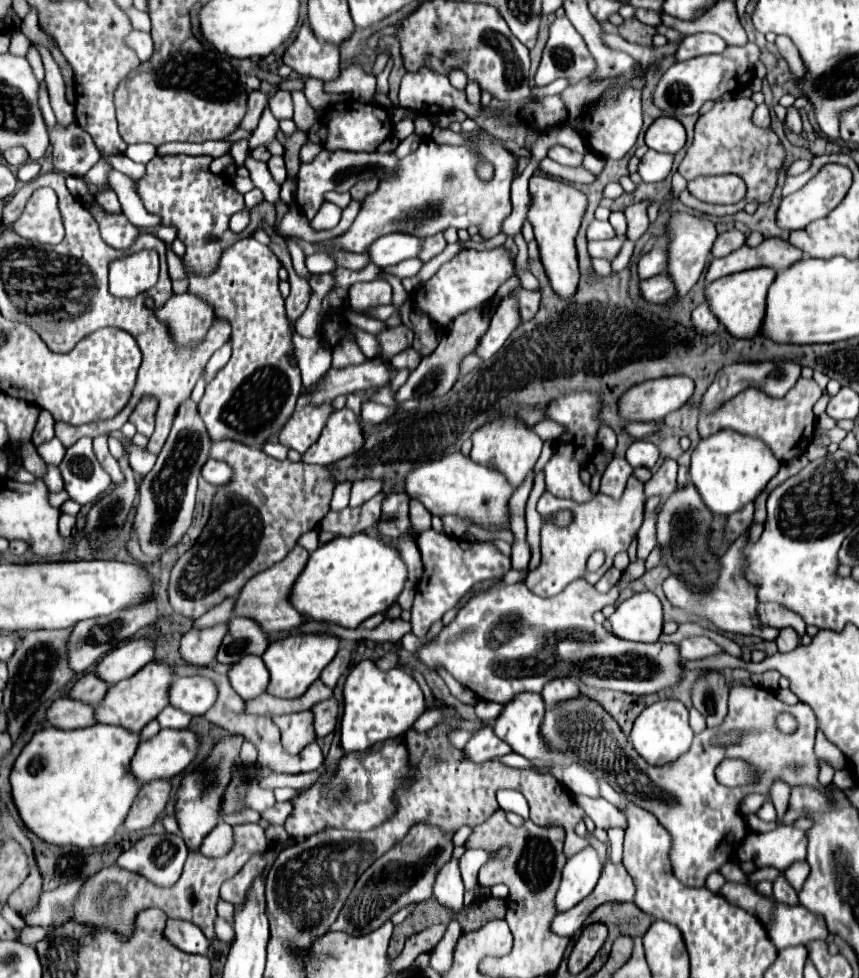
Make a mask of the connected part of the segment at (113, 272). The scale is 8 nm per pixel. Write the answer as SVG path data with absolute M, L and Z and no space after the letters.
M154 250L122 256L110 264L110 292L116 298L138 296L156 284L159 272L159 255Z

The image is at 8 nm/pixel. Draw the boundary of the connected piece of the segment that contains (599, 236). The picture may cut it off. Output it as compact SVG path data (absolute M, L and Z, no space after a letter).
M594 220L588 226L588 240L607 240L616 235L609 221Z

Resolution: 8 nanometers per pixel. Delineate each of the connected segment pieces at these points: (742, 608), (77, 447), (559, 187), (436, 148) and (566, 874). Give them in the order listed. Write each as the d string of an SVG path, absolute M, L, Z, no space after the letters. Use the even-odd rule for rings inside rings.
M748 530L736 538L736 542L732 542L732 548L726 550L726 554L722 556L722 570L720 570L720 578L718 584L708 590L708 592L694 592L692 588L688 588L680 578L676 576L668 576L662 582L664 594L666 598L674 604L680 606L704 620L710 620L714 626L718 626L722 632L738 632L738 634L752 634L758 636L762 640L774 640L778 634L778 628L766 626L758 620L758 600L756 600L756 586L748 584L748 580L744 580L744 568L746 568L746 560L744 560L744 544L748 544Z
M82 438L68 448L58 468L64 480L64 490L68 492L70 500L78 504L92 502L98 494L106 492L112 482L96 460L90 438Z
M542 174L530 178L530 194L532 194L532 208L528 210L526 218L534 228L534 236L540 246L540 258L548 272L550 284L554 292L558 292L560 296L572 296L576 292L576 284L580 278L574 238L578 234L580 218L586 212L588 200L578 188Z
M470 132L466 136L466 144L462 146L436 144L432 138L426 138L414 154L400 160L396 174L390 180L382 180L378 190L362 202L352 226L342 236L318 242L316 250L322 252L328 248L344 248L344 252L364 252L374 240L392 232L426 238L436 232L444 232L450 226L480 226L480 236L488 240L502 232L502 222L512 212L510 184L514 180L514 170L516 158L502 148L492 134L486 136ZM470 146L476 146L478 154L482 154L482 158L494 166L492 180L486 182L478 176L478 154L472 152Z
M586 848L568 858L562 870L562 884L556 894L556 912L566 912L582 902L596 886L602 864L594 848Z

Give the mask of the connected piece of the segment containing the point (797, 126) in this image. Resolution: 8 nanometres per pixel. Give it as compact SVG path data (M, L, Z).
M794 106L786 108L786 126L794 132L802 132L802 120L800 120L800 114Z

